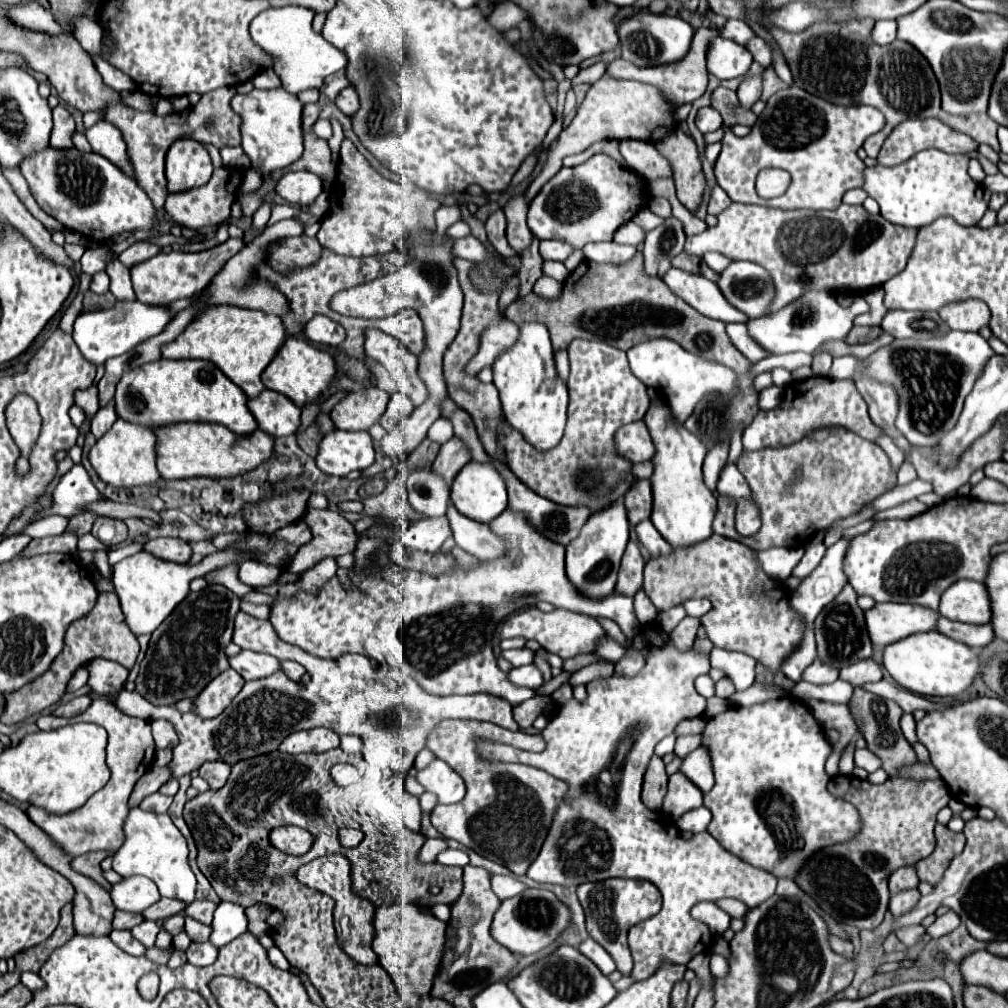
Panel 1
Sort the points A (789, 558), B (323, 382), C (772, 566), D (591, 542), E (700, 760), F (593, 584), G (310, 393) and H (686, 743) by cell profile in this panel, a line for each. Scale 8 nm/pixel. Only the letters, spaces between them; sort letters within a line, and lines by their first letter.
A C
B G
D F
E
H

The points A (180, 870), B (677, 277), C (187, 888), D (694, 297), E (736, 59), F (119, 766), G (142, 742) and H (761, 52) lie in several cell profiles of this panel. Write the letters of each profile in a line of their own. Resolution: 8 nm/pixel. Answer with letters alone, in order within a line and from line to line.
A C
B D
E
F G
H

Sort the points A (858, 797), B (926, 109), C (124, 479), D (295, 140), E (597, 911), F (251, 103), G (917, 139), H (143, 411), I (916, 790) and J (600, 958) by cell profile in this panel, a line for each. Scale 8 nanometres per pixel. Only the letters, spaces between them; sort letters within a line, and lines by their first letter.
A I
B
C
D F
E
G
H
J

